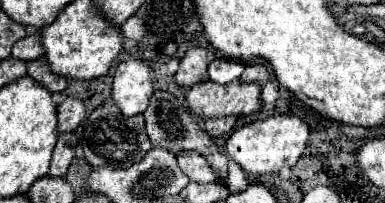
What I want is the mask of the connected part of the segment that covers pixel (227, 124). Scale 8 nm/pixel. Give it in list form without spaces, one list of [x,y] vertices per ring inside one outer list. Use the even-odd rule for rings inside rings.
[[[226,117],[226,119],[206,119],[204,127],[206,127],[206,131],[208,131],[210,137],[222,137],[222,135],[226,135],[226,133],[232,131],[234,119],[236,119],[236,117]]]

